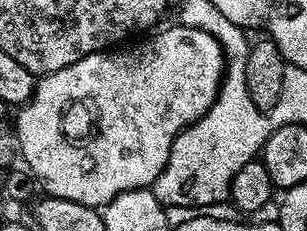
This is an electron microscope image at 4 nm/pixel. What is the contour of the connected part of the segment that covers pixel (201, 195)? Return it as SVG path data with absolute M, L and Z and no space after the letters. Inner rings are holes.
M248 102L214 103L198 121L180 132L173 142L168 164L153 185L160 204L171 210L207 210L222 196L224 199L231 191L231 179L237 170L260 155L269 135L268 129L263 129L263 118L264 113Z

